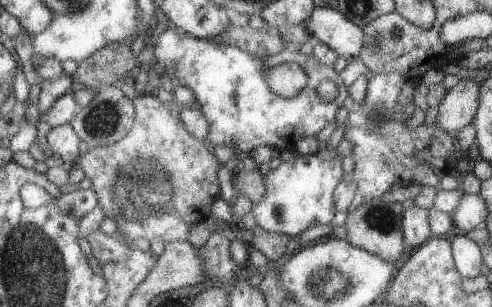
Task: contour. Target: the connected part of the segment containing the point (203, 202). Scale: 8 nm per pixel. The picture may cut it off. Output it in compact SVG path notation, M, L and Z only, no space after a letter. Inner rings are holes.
M154 93L137 96L134 102L137 111L131 132L114 144L88 148L75 166L90 178L104 215L117 223L121 238L131 242L140 237L148 241L157 237L165 245L172 240L184 242L188 238L188 228L210 216L210 208L220 198L220 160L210 152L207 140L198 140L188 132L180 118L182 106L178 106L176 100L164 103Z

